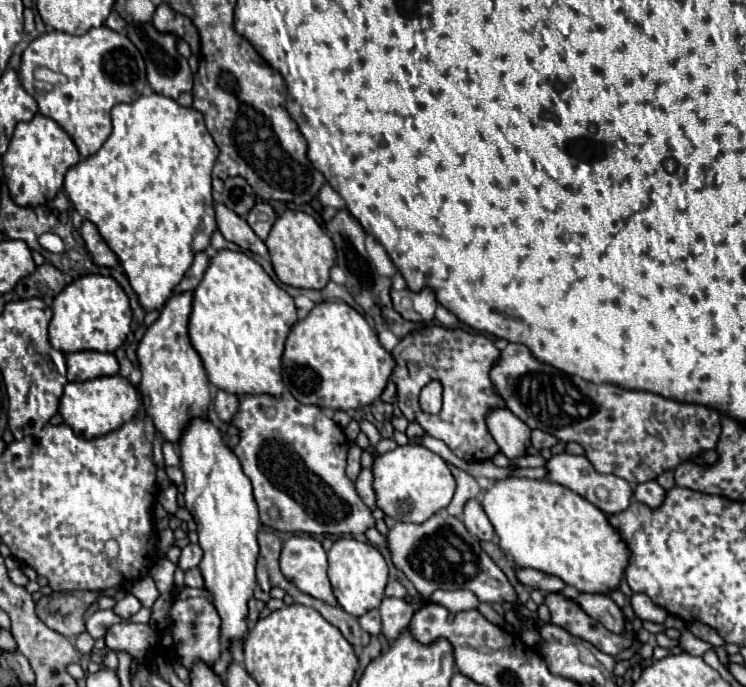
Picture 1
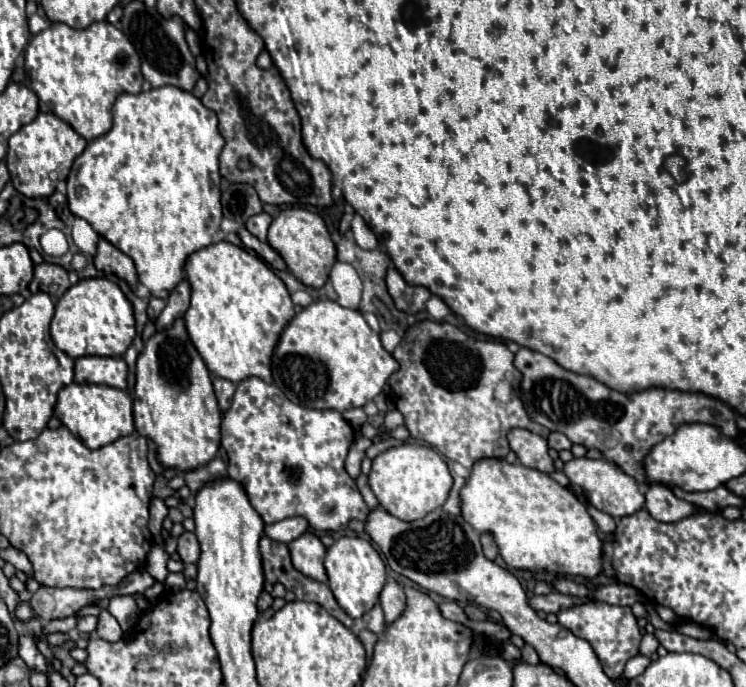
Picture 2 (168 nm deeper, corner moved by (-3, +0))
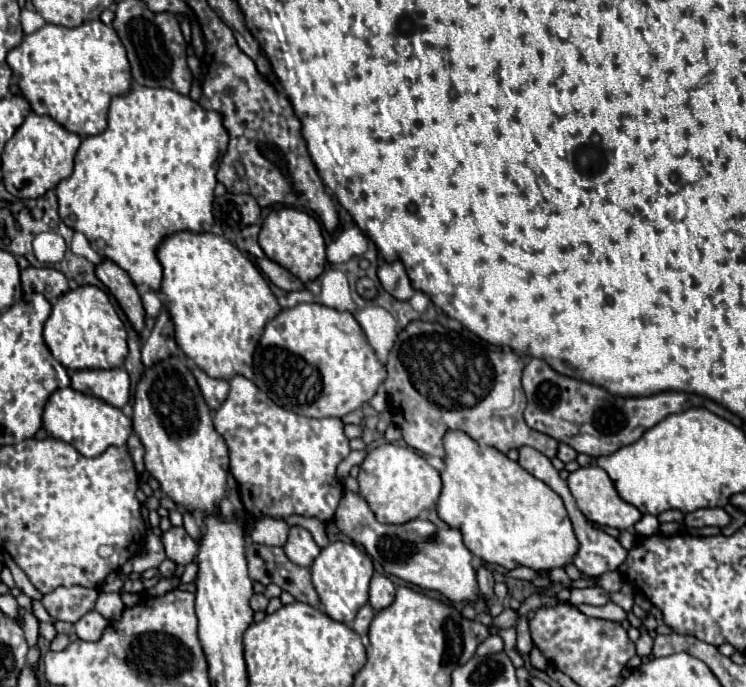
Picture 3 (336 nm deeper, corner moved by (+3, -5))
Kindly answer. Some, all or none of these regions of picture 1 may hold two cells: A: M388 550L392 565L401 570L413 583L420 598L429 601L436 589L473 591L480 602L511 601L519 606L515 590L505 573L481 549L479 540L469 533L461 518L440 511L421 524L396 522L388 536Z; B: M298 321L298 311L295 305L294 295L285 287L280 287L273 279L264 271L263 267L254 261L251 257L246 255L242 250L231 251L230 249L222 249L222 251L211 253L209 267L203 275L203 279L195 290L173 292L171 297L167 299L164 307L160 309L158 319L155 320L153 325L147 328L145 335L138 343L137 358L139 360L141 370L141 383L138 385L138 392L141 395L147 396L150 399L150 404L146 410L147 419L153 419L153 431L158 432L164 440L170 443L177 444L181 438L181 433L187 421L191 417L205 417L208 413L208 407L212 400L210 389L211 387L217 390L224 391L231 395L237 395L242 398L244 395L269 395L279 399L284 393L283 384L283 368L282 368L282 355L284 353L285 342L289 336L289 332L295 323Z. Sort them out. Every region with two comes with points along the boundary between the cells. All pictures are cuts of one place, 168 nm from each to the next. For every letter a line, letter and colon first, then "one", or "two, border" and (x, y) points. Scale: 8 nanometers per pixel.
A: one
B: two, border (194, 290), (192, 307), (188, 317), (188, 337), (201, 359), (206, 377), (211, 386)

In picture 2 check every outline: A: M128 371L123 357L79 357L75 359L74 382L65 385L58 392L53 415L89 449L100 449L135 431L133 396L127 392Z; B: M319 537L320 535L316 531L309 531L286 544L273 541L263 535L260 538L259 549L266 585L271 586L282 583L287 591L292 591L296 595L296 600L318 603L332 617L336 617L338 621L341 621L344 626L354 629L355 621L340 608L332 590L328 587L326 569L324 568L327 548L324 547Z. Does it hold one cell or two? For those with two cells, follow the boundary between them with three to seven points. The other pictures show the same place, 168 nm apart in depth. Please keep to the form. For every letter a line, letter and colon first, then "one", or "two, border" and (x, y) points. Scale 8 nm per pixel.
A: two, border (74, 382), (80, 384), (107, 384), (126, 390)
B: two, border (288, 544), (291, 563), (303, 574), (326, 582)

